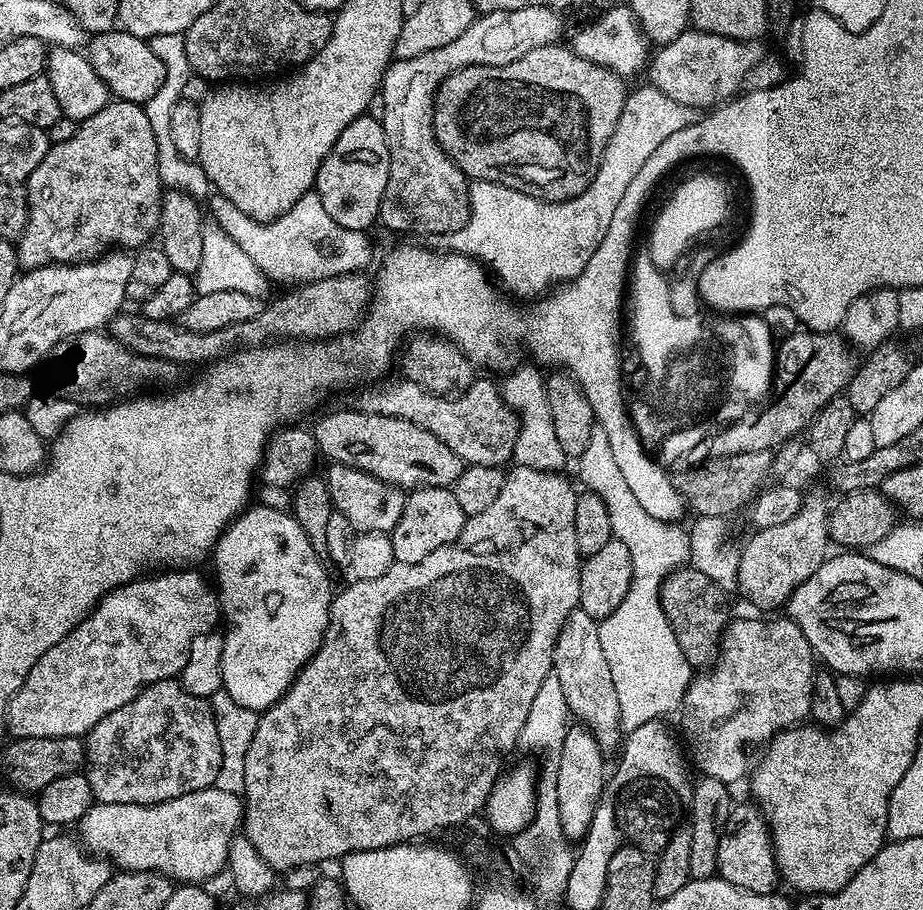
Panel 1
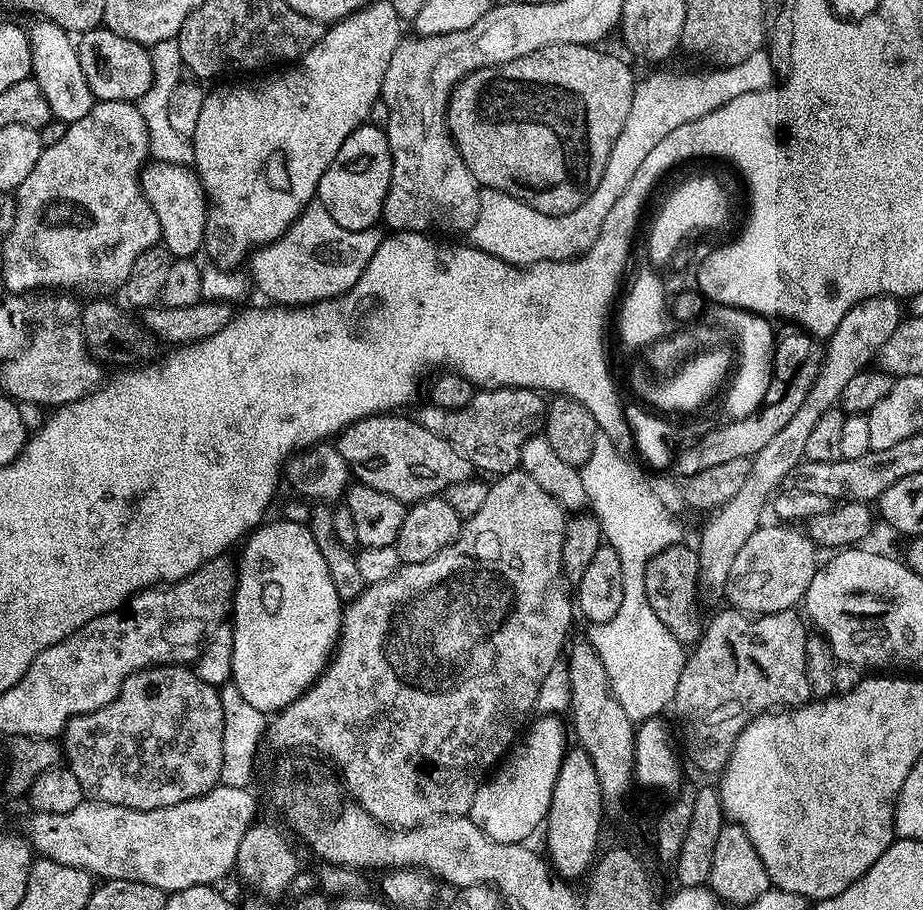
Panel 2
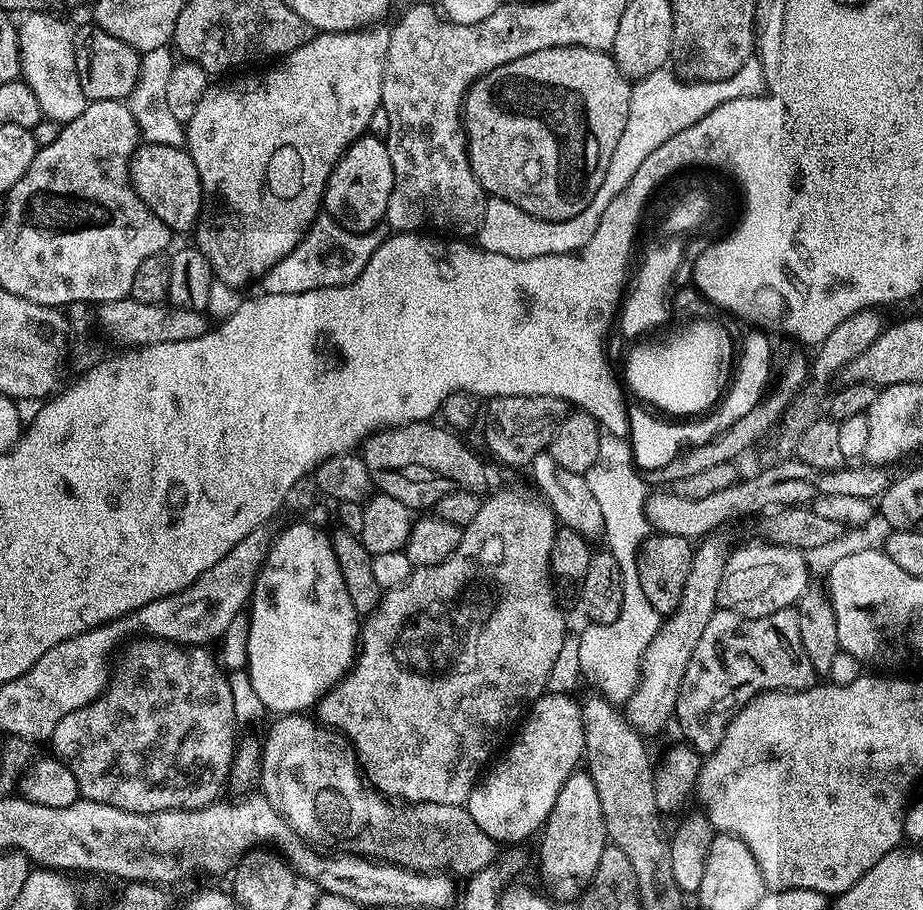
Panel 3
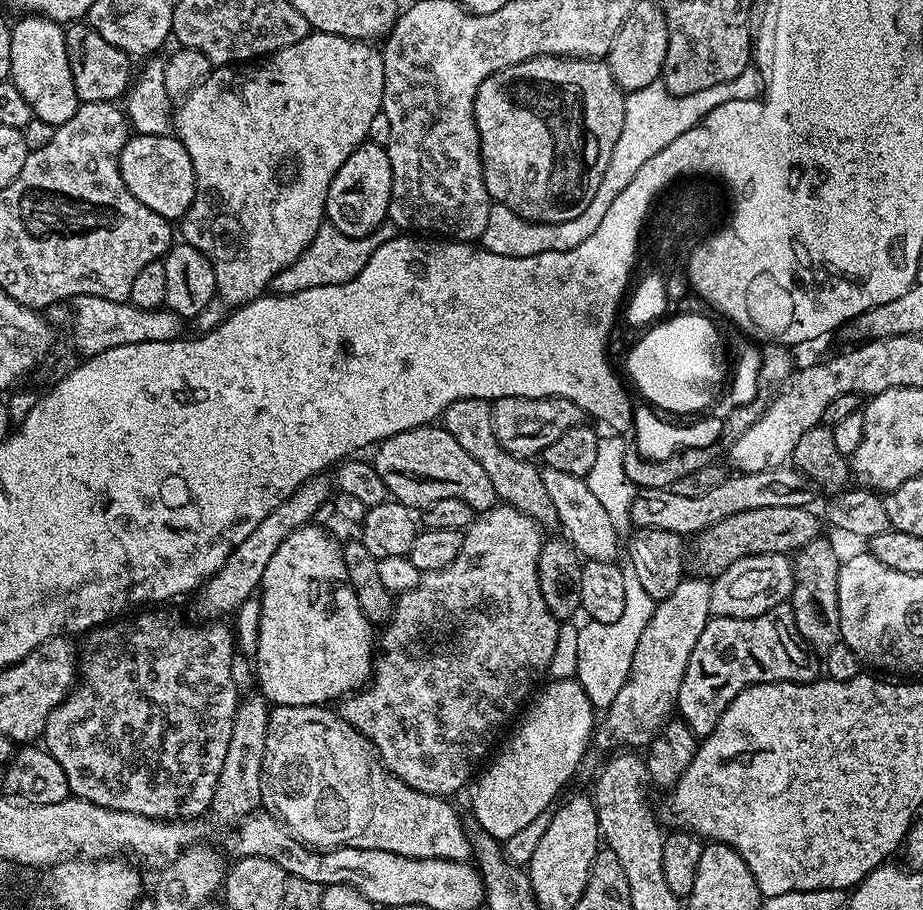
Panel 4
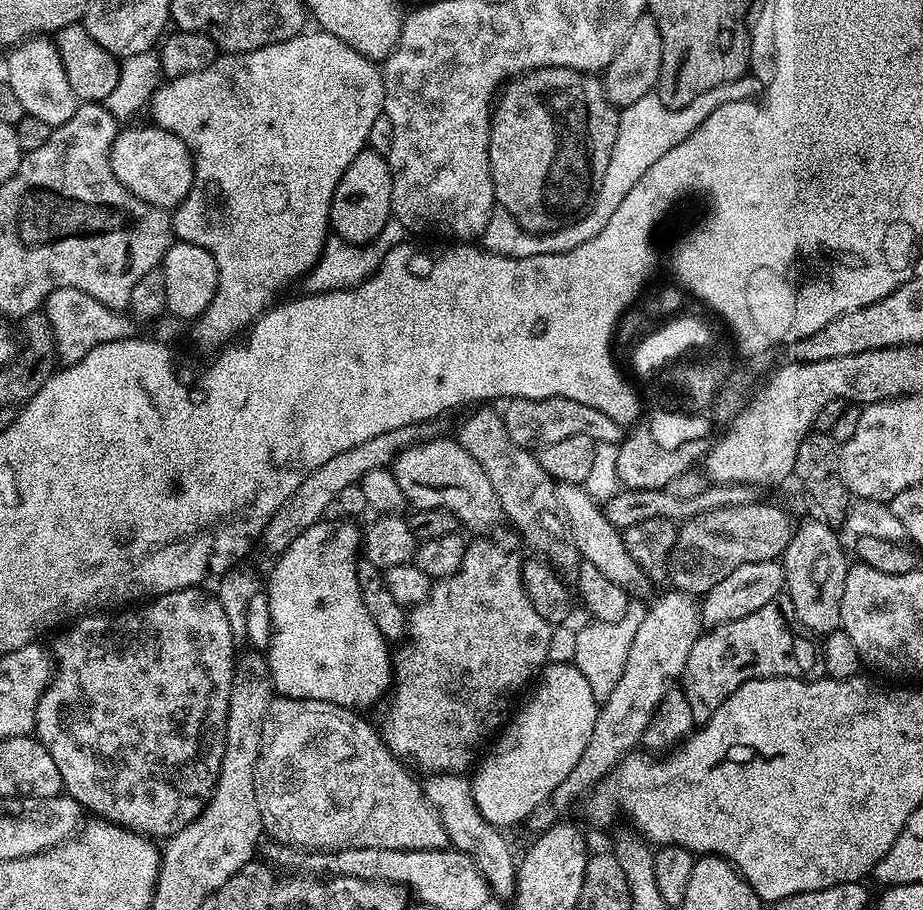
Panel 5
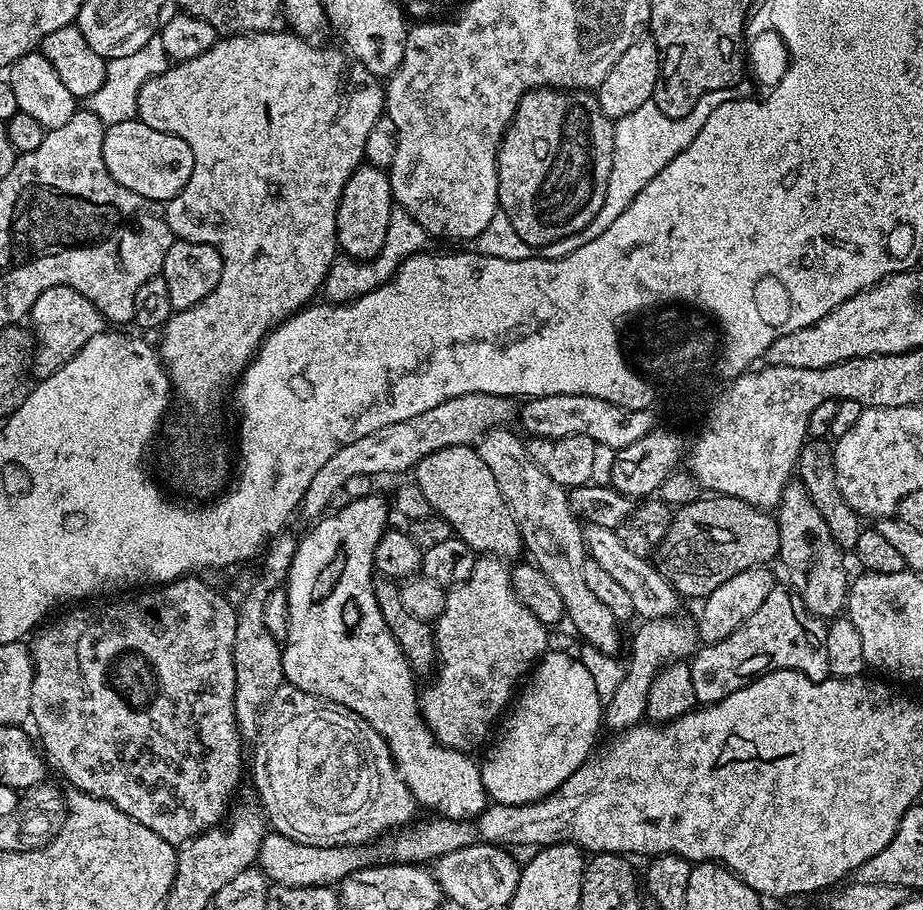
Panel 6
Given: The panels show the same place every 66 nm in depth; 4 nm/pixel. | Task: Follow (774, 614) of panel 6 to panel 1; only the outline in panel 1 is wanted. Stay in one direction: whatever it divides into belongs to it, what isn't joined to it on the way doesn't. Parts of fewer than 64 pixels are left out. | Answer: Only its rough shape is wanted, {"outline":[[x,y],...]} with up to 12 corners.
{"outline":[[733,619],[678,709],[703,775],[809,719],[794,621]]}

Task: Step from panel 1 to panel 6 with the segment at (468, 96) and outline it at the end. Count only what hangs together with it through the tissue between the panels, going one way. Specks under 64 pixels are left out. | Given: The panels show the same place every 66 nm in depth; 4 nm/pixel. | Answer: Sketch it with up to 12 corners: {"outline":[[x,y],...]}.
{"outline":[[534,88],[498,198],[533,250],[602,210],[616,125],[588,90]]}

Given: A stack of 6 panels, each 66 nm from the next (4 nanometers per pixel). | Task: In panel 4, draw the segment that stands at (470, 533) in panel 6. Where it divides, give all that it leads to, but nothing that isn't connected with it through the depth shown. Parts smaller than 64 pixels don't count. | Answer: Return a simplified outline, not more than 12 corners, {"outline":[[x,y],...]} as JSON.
{"outline":[[442,426],[380,441],[389,497],[423,510],[497,503],[486,470]]}

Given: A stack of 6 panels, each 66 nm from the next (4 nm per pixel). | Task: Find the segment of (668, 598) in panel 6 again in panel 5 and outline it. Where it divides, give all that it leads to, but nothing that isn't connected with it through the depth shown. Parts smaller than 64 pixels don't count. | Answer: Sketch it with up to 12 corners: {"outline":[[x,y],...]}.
{"outline":[[557,483],[583,563],[633,597],[650,577],[583,484]]}

